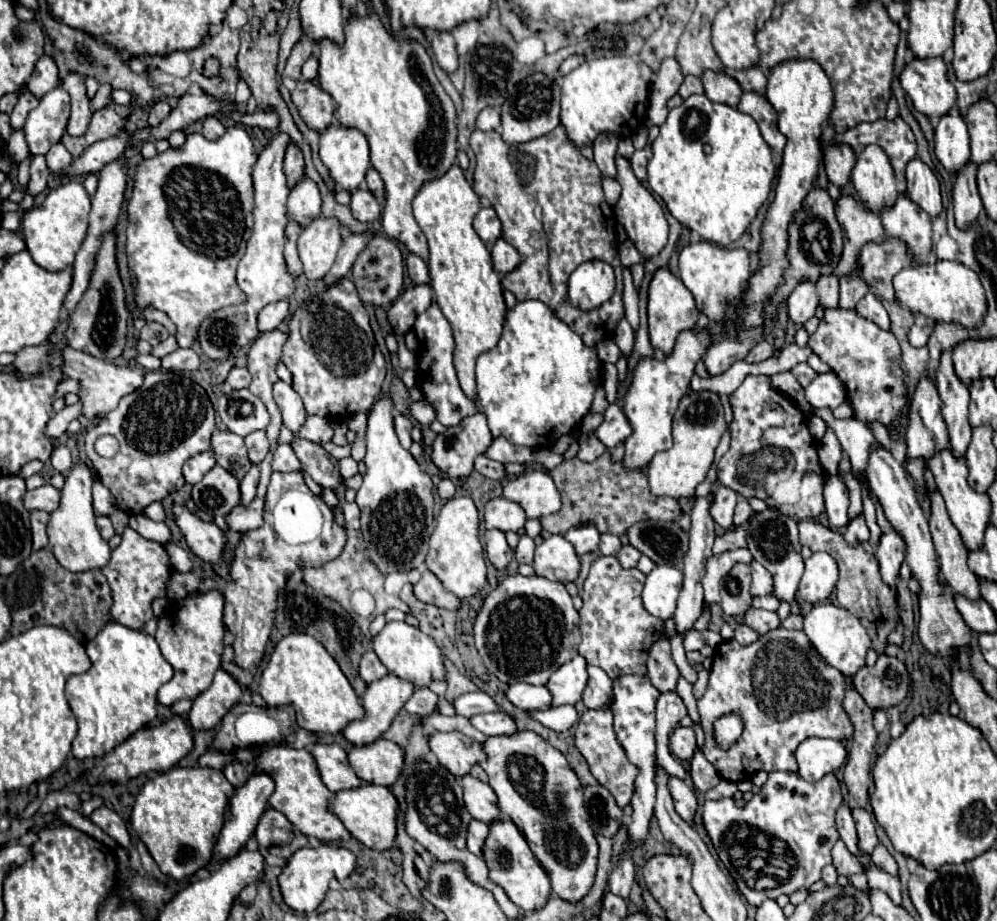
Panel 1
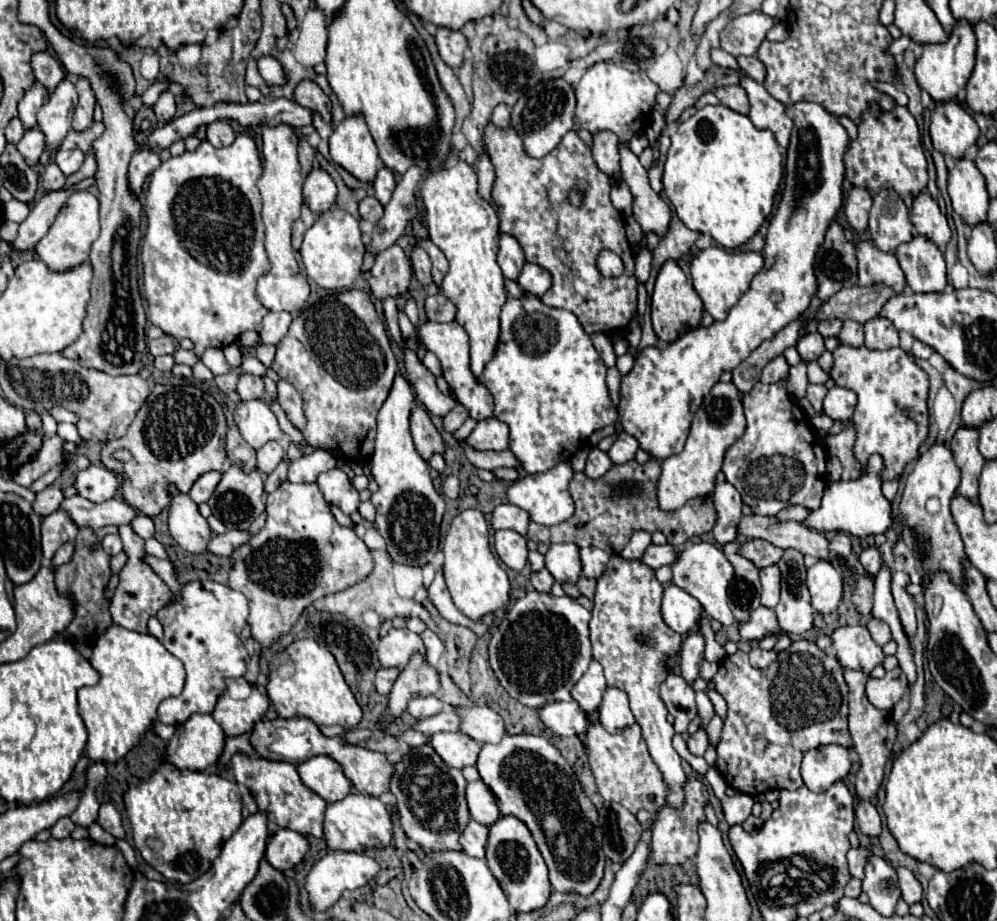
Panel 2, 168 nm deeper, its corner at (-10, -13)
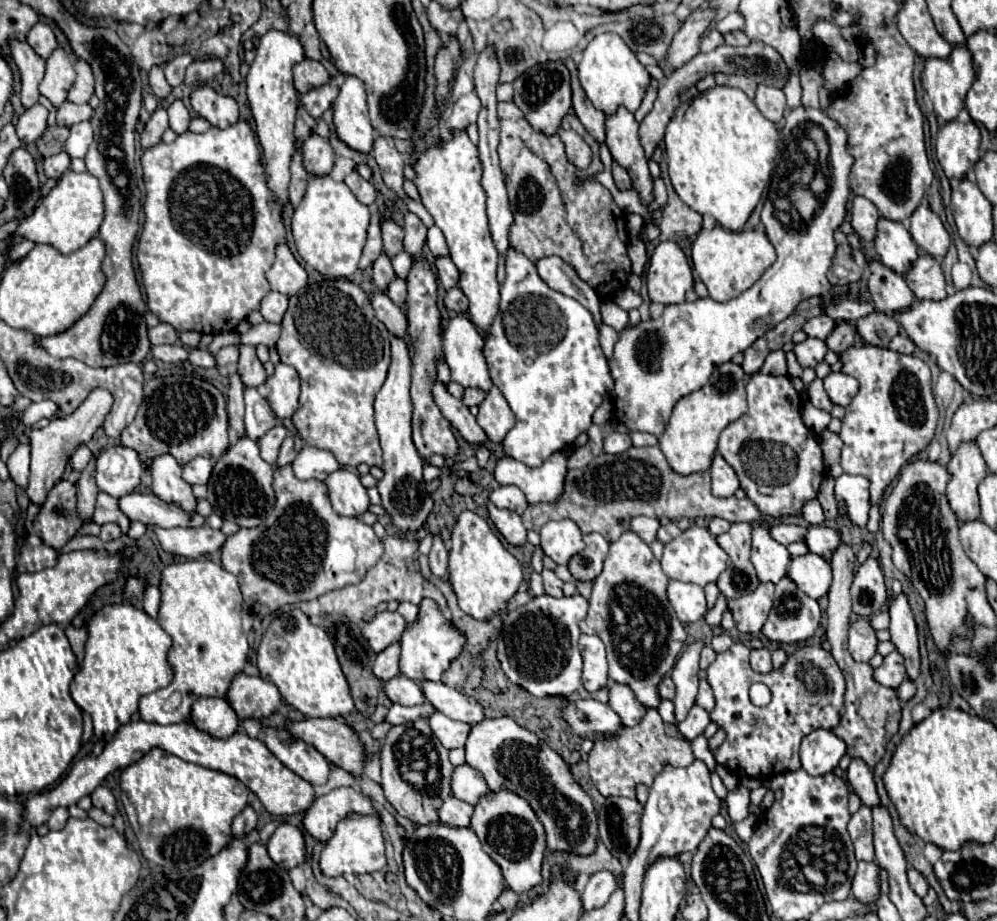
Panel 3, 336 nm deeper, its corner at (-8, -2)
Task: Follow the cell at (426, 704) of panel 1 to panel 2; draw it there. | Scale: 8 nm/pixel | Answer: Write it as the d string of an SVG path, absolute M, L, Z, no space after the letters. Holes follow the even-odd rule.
M433 695L429 697L413 697L407 705L407 711L415 717L415 719L423 719L423 717L431 717L441 713L445 707L445 703Z

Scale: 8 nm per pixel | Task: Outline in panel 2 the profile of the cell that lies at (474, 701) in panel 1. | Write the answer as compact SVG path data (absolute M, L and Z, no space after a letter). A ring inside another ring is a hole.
M445 709L437 715L431 715L431 717L425 717L421 721L415 721L411 725L411 729L431 737L433 733L439 733L439 731L459 731L459 717L451 711L451 709Z

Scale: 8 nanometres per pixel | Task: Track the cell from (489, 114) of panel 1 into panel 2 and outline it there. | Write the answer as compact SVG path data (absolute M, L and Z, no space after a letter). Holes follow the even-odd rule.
M499 103L499 105L493 109L491 121L493 121L497 127L505 129L505 127L509 127L509 115L511 115L511 109L509 109L505 103Z

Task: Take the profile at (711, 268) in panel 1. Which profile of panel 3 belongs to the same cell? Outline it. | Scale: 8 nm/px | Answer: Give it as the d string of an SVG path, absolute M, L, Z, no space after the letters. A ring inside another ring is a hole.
M715 226L713 230L701 230L691 248L693 270L707 286L709 296L717 302L727 302L743 294L759 280L759 276L775 262L775 258L775 250L771 248L771 242L761 230L725 232L721 226Z

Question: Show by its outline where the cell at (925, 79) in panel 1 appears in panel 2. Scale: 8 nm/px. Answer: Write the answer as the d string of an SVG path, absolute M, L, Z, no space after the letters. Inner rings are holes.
M937 103L931 117L933 147L953 161L963 159L967 149L977 143L979 127L973 117L957 103Z

